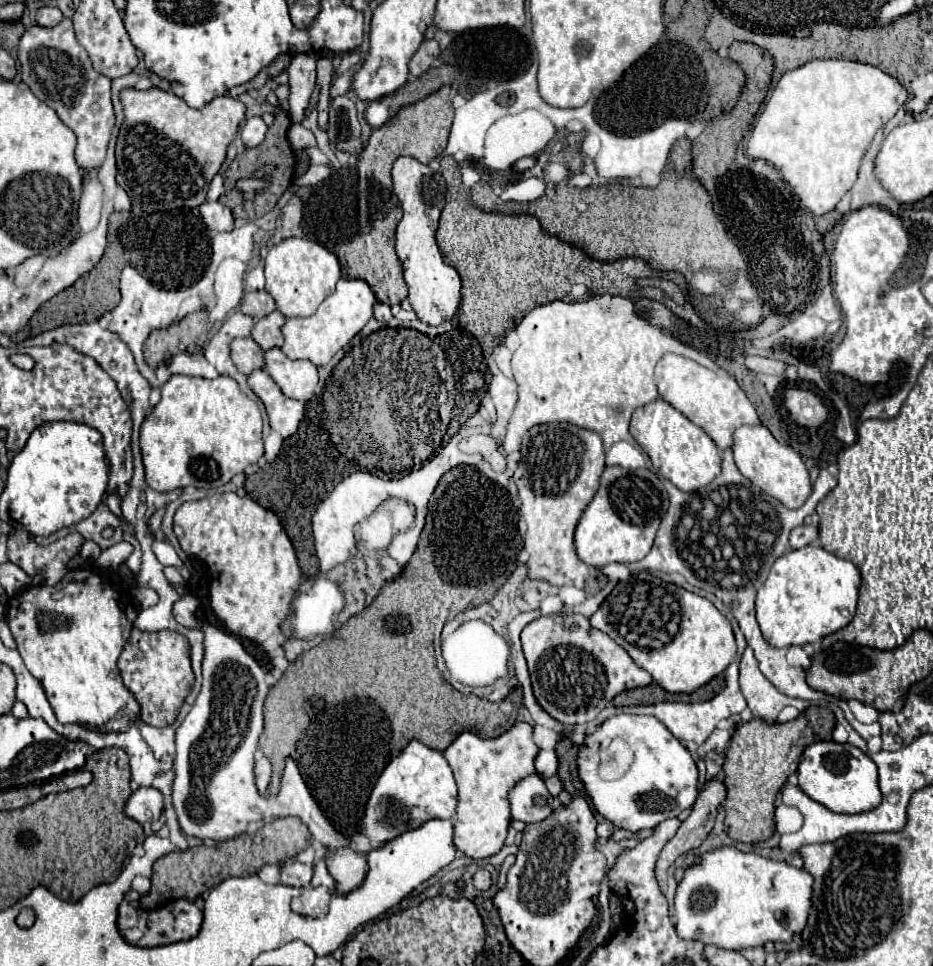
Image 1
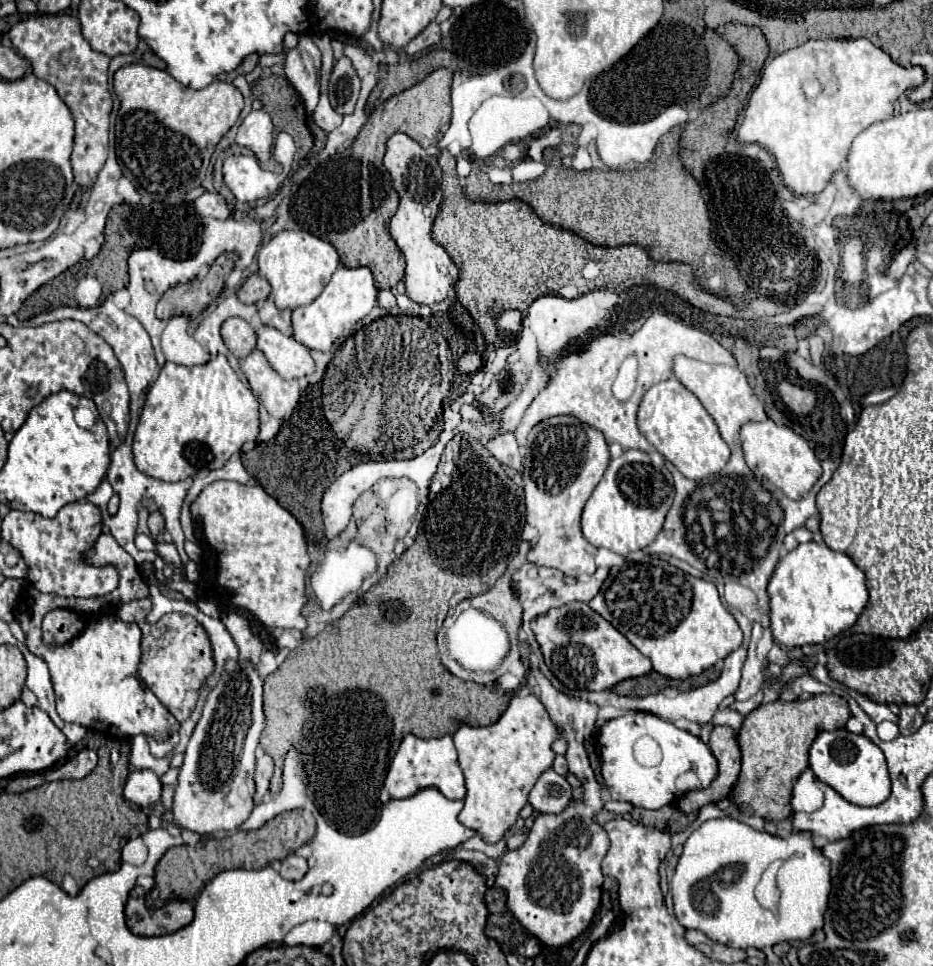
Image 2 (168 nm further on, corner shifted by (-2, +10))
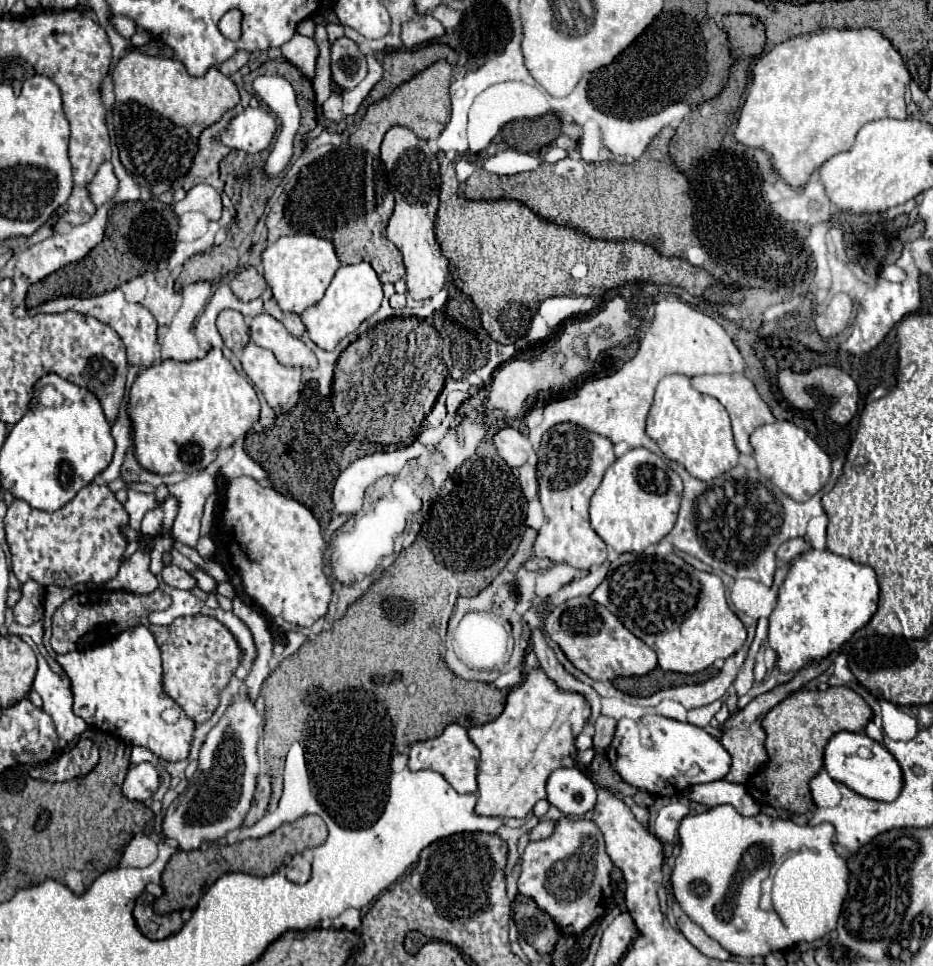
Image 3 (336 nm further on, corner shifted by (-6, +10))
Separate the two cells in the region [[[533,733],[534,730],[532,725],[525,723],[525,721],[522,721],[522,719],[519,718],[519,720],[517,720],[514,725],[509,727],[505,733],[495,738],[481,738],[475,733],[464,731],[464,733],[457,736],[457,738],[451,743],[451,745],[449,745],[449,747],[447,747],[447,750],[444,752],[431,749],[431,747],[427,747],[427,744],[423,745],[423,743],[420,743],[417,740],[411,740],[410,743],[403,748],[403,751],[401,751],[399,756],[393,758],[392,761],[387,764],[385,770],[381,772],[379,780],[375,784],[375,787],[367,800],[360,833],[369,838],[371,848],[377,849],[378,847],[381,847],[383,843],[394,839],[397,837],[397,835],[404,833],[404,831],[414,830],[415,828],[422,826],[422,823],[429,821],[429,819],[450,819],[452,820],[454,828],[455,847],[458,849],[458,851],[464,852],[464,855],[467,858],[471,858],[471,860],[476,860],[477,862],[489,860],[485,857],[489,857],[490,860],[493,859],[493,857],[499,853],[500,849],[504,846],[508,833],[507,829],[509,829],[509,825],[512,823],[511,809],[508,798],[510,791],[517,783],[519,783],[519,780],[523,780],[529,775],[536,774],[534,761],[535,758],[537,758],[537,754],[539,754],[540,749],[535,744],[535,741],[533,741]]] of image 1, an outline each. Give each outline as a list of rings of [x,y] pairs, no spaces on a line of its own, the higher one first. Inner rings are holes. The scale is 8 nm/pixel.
[[[521,718],[509,727],[505,733],[495,738],[481,738],[477,734],[464,731],[443,752],[454,775],[458,787],[458,805],[456,815],[452,818],[454,828],[455,847],[471,860],[487,861],[500,852],[507,837],[507,829],[512,823],[511,809],[508,795],[519,780],[536,774],[535,758],[539,754],[539,747],[533,741],[533,727]]]
[[[411,740],[399,756],[392,759],[381,772],[370,797],[367,800],[361,832],[370,840],[371,848],[377,849],[383,843],[401,835],[404,831],[414,830],[429,819],[450,819],[456,815],[458,805],[458,787],[451,767],[443,752],[427,747],[417,740]]]

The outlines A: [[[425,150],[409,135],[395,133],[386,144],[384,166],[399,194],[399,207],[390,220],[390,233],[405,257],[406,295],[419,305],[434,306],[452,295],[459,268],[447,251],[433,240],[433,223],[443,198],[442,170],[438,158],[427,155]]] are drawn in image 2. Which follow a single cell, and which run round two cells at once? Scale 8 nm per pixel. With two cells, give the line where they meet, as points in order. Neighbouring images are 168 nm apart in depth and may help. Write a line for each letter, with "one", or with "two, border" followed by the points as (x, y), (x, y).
A: one

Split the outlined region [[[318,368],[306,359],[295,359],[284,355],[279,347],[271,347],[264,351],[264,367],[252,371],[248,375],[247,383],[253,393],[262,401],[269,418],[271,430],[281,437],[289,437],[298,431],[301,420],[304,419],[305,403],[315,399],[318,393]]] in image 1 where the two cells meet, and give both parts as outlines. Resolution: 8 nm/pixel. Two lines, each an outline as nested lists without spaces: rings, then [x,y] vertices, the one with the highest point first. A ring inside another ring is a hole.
[[[279,347],[264,351],[264,367],[286,397],[301,402],[315,399],[318,393],[318,368],[306,359],[295,359],[284,355]]]
[[[263,368],[252,371],[248,375],[247,383],[262,401],[271,430],[284,438],[294,435],[295,431],[298,431],[301,420],[304,419],[305,403],[286,397]]]

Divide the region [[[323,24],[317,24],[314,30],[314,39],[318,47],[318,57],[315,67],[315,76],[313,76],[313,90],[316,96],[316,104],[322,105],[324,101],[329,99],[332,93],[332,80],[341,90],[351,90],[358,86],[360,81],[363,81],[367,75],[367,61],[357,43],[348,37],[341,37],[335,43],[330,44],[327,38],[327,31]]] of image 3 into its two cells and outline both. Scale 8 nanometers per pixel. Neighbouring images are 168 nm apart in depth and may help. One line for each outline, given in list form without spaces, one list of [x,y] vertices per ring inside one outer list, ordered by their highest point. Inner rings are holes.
[[[317,24],[314,30],[314,39],[318,47],[318,57],[313,76],[313,90],[316,96],[316,104],[322,105],[329,99],[332,93],[332,73],[330,68],[330,48],[331,44],[327,38],[327,31],[323,24]]]
[[[341,37],[330,48],[332,80],[341,90],[358,86],[367,75],[367,61],[357,43],[348,37]]]

